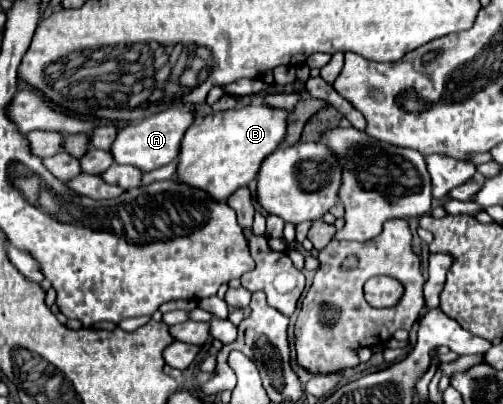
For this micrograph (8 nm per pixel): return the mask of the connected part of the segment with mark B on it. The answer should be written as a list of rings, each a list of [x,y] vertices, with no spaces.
[[[249,104],[245,108],[231,108],[223,112],[213,112],[205,116],[199,124],[193,124],[181,142],[181,156],[179,156],[179,170],[175,180],[185,184],[193,184],[195,188],[205,188],[215,200],[227,200],[237,188],[247,186],[259,172],[261,162],[277,150],[277,146],[285,140],[287,134],[287,118],[289,110],[271,108],[267,104]]]

